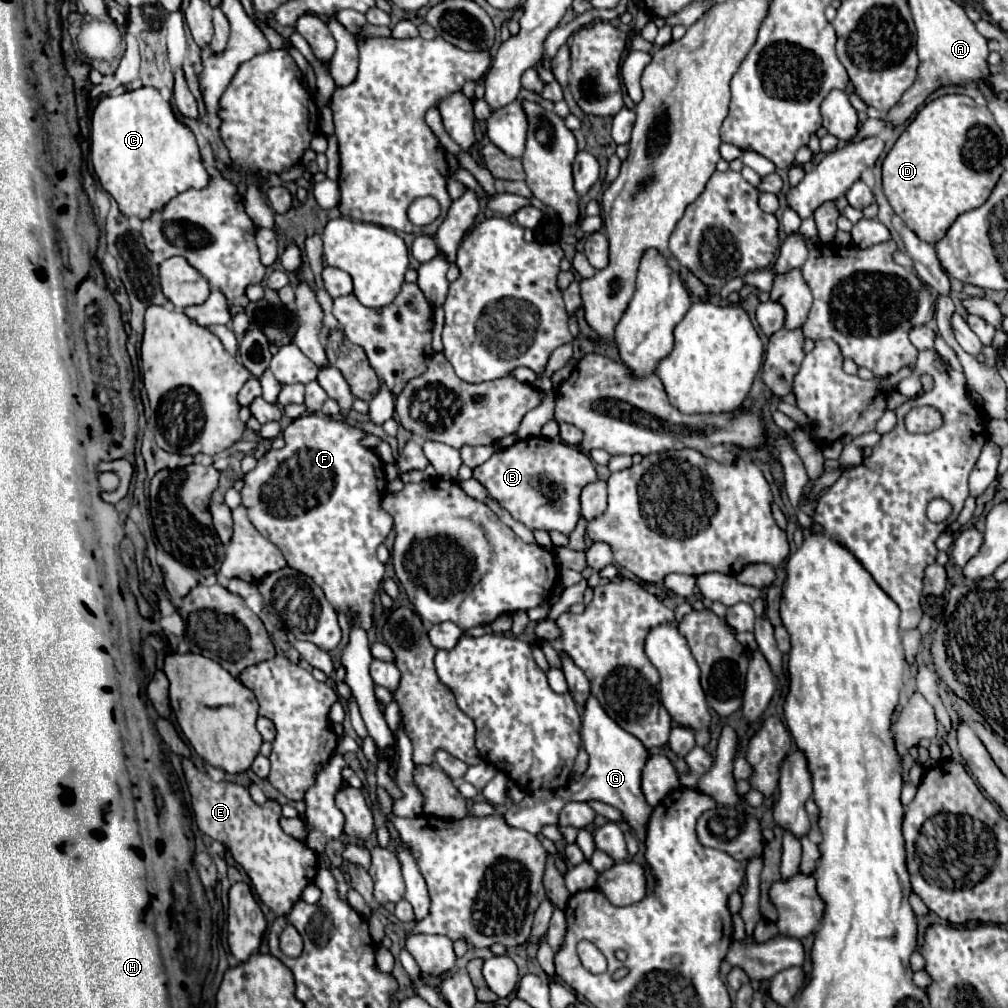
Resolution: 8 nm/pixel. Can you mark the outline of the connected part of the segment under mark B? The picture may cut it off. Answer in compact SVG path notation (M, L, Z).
M531 436L525 440L517 440L513 446L495 452L485 464L475 466L473 478L487 488L489 496L497 500L503 510L507 510L515 520L525 524L529 530L545 530L545 532L557 530L569 536L575 530L577 520L581 516L581 506L579 506L581 490L585 484L597 480L597 472L593 468L591 458L583 454L579 448L555 440L543 440L543 436Z

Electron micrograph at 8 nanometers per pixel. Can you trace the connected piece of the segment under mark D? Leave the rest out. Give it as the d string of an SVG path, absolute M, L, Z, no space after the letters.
M947 94L927 102L885 156L883 192L907 228L911 228L923 242L935 244L945 236L959 214L985 204L1001 178L1001 172L1001 130L989 108L979 106L965 94Z

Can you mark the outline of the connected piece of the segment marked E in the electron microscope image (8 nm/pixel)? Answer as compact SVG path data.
M183 758L183 770L199 830L229 848L235 862L241 864L251 878L261 902L269 906L275 916L287 916L303 888L311 884L317 874L317 854L281 830L281 806L277 802L267 800L265 806L257 806L243 786L213 782L205 772L199 772L189 758Z

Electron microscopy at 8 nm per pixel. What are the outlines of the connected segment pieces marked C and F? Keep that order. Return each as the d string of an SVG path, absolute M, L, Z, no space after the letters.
M139 88L121 96L101 98L91 118L91 162L101 186L117 200L125 218L137 216L139 220L147 220L153 212L163 210L177 194L189 188L205 188L211 180L203 168L193 132L177 120L171 104L165 102L155 88Z
M305 414L293 420L285 428L283 436L287 446L281 450L269 450L259 460L257 468L243 478L245 486L241 490L241 500L247 508L249 520L261 536L265 536L283 552L291 568L299 570L317 586L321 586L325 598L335 610L347 614L349 606L357 606L357 610L361 610L361 626L369 630L373 596L379 590L385 572L385 566L377 560L375 552L393 528L393 518L381 510L381 496L387 484L383 476L383 462L371 448L359 444L365 432L345 424L343 420Z

